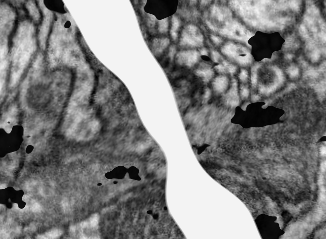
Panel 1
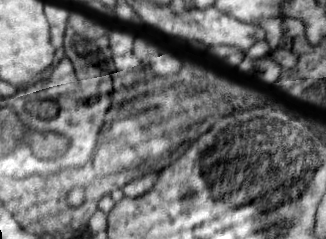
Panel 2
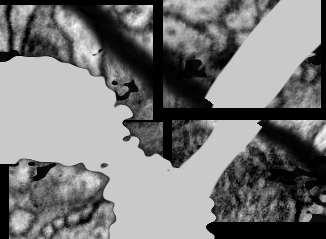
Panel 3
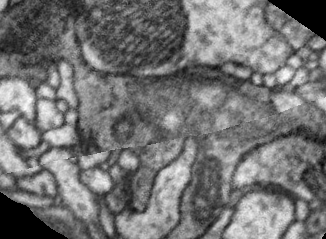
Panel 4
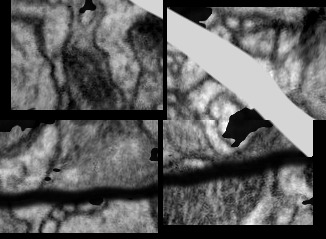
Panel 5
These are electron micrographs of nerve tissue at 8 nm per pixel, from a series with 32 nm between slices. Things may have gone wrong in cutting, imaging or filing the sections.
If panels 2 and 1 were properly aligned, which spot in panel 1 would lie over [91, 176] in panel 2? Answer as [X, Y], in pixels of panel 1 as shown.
[7, 222]

